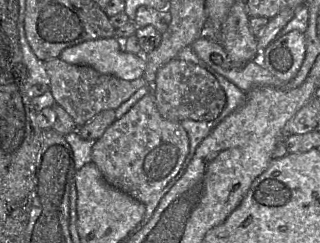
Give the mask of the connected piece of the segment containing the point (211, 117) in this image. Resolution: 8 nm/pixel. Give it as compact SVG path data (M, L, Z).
M174 58L158 70L152 85L152 93L160 115L166 120L180 123L189 137L189 153L177 175L172 178L174 185L186 172L203 139L246 100L247 93L205 64L215 76L197 64Z

